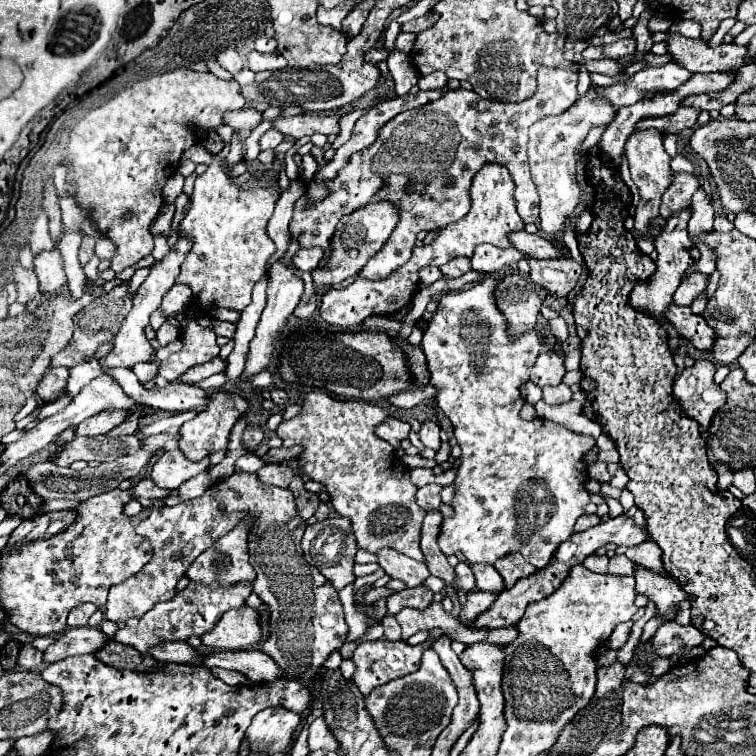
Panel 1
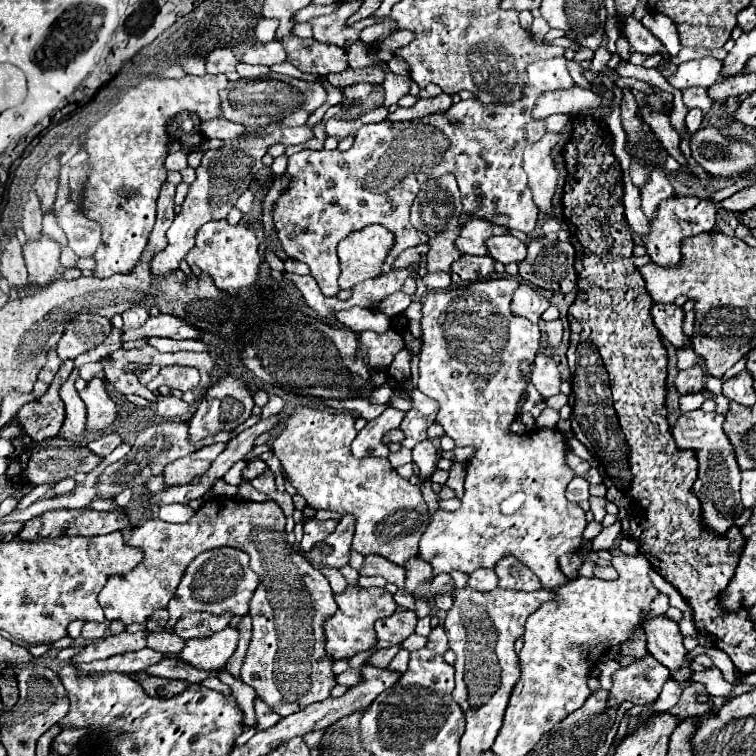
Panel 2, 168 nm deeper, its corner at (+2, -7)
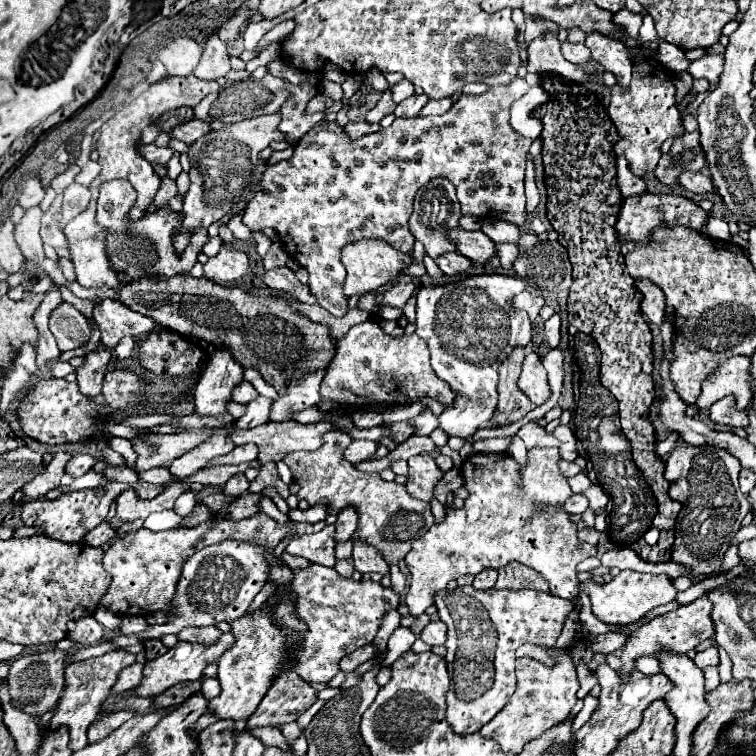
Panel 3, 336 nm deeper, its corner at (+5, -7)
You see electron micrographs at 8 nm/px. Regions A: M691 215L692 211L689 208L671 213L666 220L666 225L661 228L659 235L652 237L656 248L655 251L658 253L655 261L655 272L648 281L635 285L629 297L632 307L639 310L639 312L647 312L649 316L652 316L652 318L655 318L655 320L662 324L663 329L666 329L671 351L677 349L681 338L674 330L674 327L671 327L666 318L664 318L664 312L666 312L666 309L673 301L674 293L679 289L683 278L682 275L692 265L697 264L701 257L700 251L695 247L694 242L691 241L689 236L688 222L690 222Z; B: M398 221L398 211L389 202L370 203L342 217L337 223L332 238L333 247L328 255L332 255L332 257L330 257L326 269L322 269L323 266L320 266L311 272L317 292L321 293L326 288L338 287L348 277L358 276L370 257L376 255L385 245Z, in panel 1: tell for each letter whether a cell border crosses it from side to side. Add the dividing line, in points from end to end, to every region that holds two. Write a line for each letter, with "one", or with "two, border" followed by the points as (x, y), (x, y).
A: one
B: one

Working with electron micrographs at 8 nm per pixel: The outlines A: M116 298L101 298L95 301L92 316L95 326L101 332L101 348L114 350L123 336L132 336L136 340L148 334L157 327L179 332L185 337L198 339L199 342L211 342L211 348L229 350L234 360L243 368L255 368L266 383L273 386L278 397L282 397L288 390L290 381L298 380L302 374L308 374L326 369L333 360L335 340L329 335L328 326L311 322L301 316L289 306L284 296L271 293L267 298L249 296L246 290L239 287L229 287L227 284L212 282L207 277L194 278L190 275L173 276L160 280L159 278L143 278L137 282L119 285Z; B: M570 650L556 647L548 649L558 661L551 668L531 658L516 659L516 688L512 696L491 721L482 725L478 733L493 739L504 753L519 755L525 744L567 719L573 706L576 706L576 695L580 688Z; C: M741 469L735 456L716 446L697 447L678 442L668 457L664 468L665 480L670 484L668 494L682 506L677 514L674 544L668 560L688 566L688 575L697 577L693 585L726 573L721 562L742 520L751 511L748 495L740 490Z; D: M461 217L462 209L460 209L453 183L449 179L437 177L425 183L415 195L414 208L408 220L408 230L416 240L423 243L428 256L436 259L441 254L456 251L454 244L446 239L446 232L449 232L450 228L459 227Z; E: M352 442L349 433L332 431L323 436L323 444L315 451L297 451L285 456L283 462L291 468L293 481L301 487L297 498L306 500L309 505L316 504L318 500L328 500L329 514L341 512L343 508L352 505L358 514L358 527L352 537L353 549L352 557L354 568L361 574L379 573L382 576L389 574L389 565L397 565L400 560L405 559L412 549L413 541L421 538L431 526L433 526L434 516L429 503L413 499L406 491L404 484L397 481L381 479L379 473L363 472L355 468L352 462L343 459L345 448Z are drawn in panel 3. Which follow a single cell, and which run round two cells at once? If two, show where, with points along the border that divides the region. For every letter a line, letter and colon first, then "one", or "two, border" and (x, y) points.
A: two, border (115, 299), (118, 299), (134, 311), (146, 315), (157, 326)
B: one
C: one
D: one
E: two, border (352, 539), (361, 539), (370, 543), (389, 564)

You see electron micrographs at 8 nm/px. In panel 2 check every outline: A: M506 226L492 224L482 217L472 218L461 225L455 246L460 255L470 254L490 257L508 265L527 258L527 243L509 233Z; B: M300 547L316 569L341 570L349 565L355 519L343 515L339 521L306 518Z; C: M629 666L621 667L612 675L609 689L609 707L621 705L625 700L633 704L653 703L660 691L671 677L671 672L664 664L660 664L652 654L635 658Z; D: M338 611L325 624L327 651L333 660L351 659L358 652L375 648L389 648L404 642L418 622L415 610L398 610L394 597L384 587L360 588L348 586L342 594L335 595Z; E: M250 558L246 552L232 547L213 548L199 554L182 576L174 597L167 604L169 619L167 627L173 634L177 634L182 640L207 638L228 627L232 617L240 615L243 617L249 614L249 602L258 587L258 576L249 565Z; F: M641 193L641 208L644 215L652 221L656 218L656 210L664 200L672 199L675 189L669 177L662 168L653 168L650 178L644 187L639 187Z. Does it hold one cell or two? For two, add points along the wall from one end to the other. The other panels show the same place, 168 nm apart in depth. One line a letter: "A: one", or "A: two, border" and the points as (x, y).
A: two, border (508, 233), (492, 235), (486, 241), (488, 254)
B: two, border (338, 521), (328, 535), (304, 553)
C: one
D: two, border (396, 611), (390, 615), (380, 617), (374, 623), (375, 636), (377, 638), (375, 647)
E: two, border (234, 615), (230, 611), (211, 613), (191, 610), (185, 612), (171, 629)
F: one

